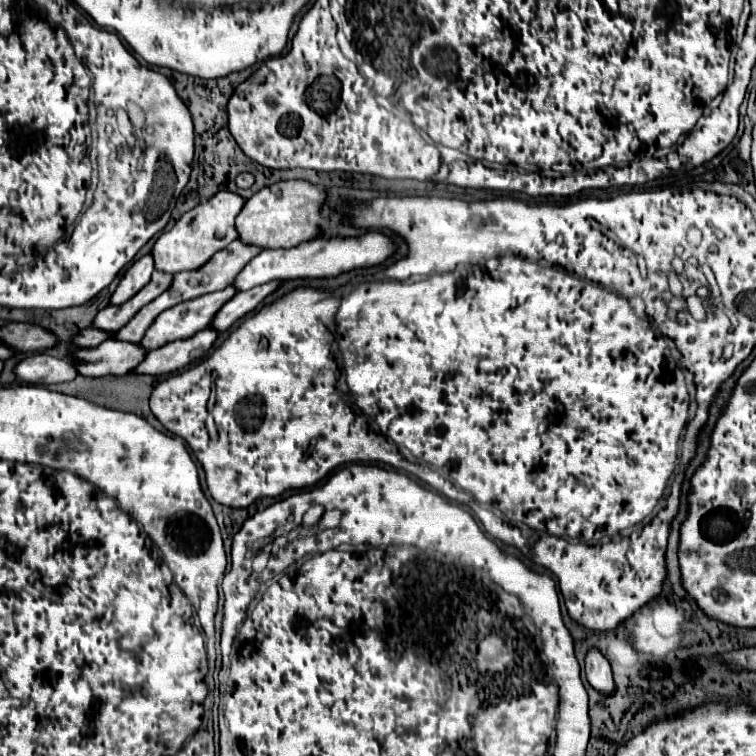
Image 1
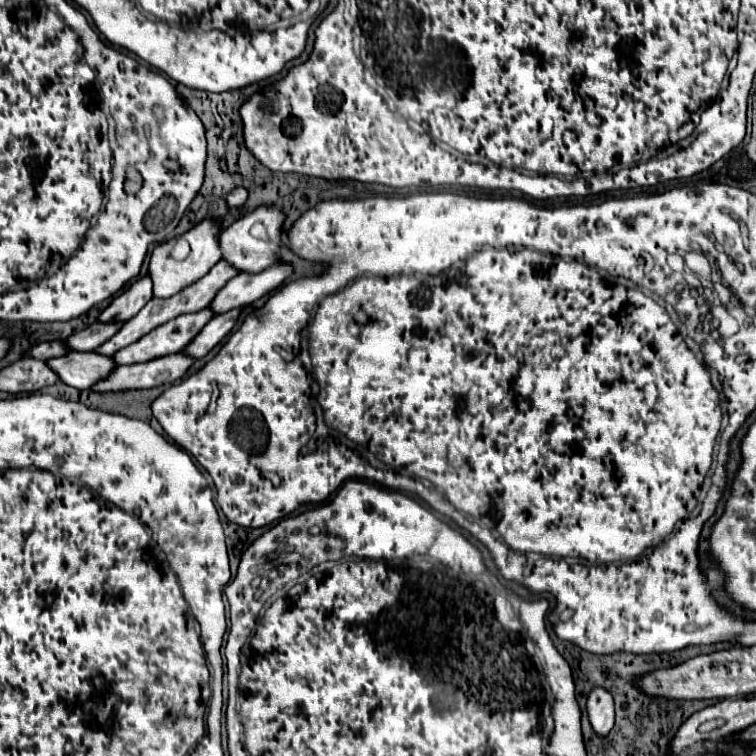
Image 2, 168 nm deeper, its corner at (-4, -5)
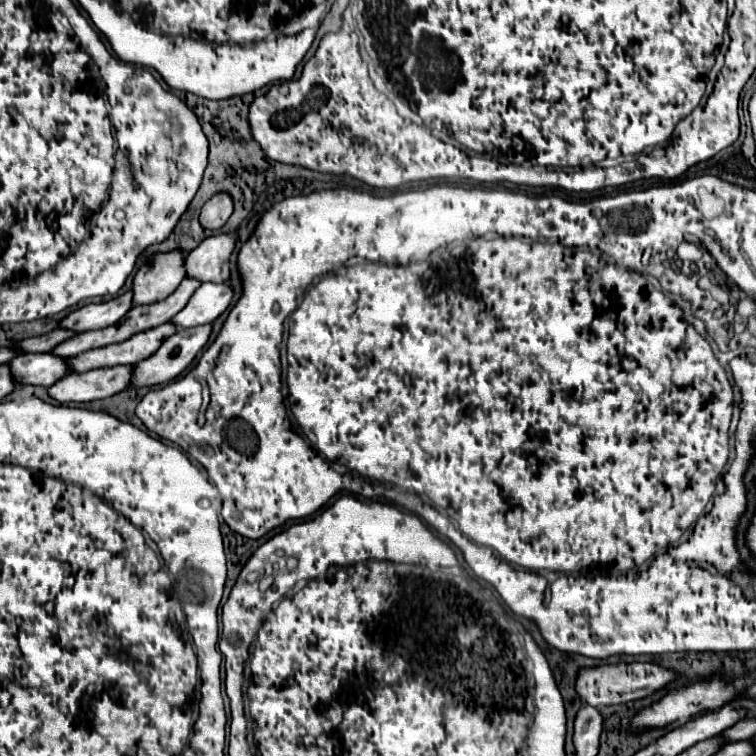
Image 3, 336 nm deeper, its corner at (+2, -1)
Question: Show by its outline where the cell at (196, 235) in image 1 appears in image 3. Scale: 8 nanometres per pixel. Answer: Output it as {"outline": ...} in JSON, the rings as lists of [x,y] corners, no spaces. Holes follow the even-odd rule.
{"outline":[[[169,251],[161,253],[153,259],[151,265],[141,265],[133,279],[133,305],[147,305],[165,299],[171,295],[179,283],[185,279],[183,259],[185,251]]]}

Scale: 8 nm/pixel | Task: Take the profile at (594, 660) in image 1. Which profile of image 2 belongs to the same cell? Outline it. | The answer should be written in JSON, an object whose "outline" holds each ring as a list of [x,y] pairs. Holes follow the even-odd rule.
{"outline":[[[597,687],[591,691],[587,699],[587,719],[591,723],[591,729],[597,737],[607,737],[615,723],[615,711],[613,711],[613,697],[609,691]]]}

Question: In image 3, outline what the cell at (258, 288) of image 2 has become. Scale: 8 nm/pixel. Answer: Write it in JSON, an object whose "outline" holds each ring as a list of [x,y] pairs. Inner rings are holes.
{"outline":[[[203,283],[187,307],[179,311],[171,321],[177,327],[197,327],[205,323],[213,323],[233,301],[233,287],[229,283]]]}

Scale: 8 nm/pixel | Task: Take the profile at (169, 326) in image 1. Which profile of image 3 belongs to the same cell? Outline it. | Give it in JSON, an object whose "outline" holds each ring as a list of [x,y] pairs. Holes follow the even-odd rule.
{"outline":[[[163,323],[147,333],[133,335],[123,343],[113,343],[107,347],[85,351],[83,355],[75,355],[71,357],[69,365],[75,369],[75,373],[85,373],[91,369],[113,367],[113,365],[137,365],[139,361],[153,355],[163,343],[163,339],[171,337],[175,331],[177,329],[173,323]]]}

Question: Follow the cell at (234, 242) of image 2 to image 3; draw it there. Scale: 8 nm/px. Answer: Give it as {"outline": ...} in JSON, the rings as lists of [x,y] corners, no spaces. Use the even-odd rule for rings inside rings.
{"outline":[[[219,233],[207,237],[197,249],[187,253],[185,267],[187,277],[195,277],[201,281],[223,283],[231,277],[231,263],[235,259],[235,233]]]}

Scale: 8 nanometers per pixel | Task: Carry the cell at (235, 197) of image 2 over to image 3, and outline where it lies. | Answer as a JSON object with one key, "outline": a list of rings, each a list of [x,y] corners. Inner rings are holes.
{"outline":[[[217,193],[213,195],[201,209],[201,225],[205,229],[219,229],[225,225],[225,221],[233,213],[233,199],[229,193]]]}

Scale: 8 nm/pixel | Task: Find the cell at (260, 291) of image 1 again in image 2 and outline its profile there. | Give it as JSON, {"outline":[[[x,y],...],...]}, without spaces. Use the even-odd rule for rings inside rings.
{"outline":[[[233,309],[225,315],[215,315],[199,333],[193,337],[193,341],[183,349],[183,353],[191,359],[203,359],[235,325],[241,309]]]}

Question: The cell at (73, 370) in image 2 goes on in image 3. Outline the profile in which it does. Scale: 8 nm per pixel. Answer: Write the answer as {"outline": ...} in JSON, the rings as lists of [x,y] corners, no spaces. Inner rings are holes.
{"outline":[[[25,353],[17,355],[13,361],[9,361],[11,371],[15,373],[15,379],[21,385],[43,385],[51,387],[63,375],[71,373],[71,367],[65,357],[53,355],[53,353]]]}

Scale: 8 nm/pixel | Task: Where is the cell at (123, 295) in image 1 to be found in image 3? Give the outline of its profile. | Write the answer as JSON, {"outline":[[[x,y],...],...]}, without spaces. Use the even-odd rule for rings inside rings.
{"outline":[[[127,291],[115,299],[109,299],[103,303],[91,303],[69,313],[61,321],[61,327],[73,329],[77,333],[103,329],[103,327],[119,323],[119,319],[123,319],[131,307],[133,307],[133,291]]]}

